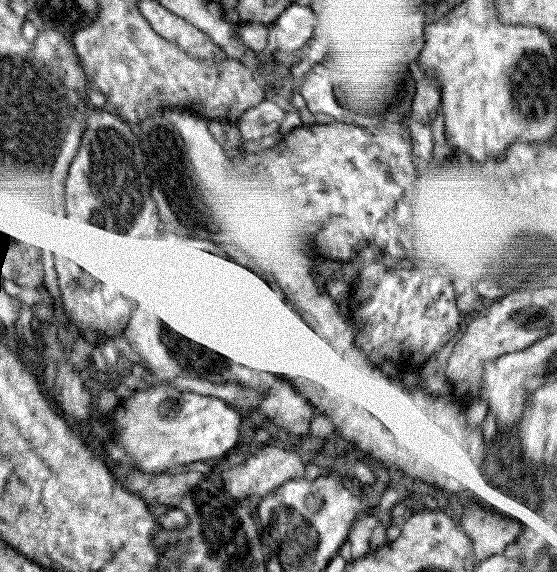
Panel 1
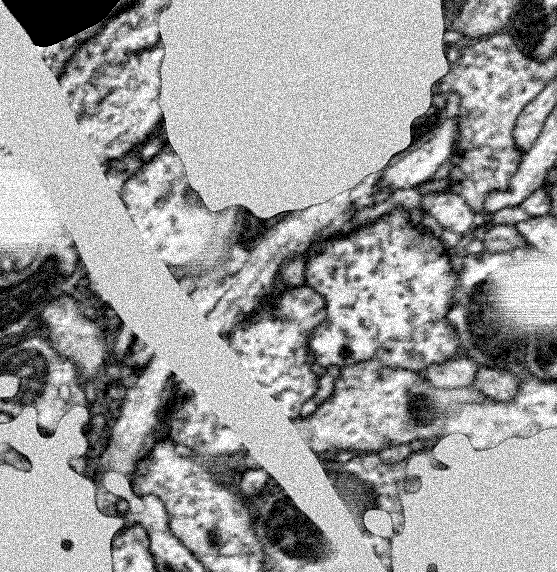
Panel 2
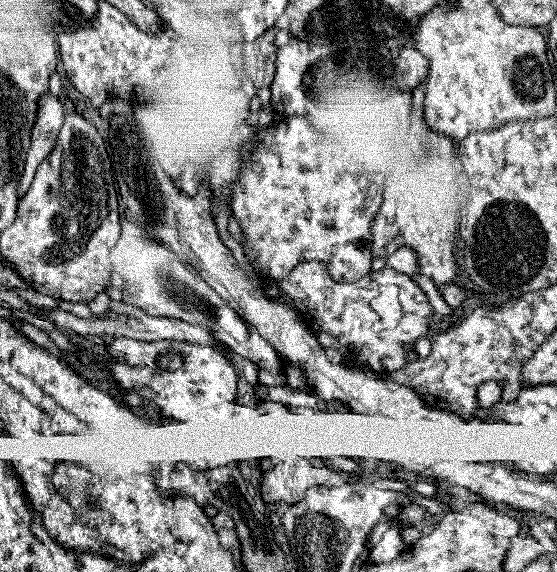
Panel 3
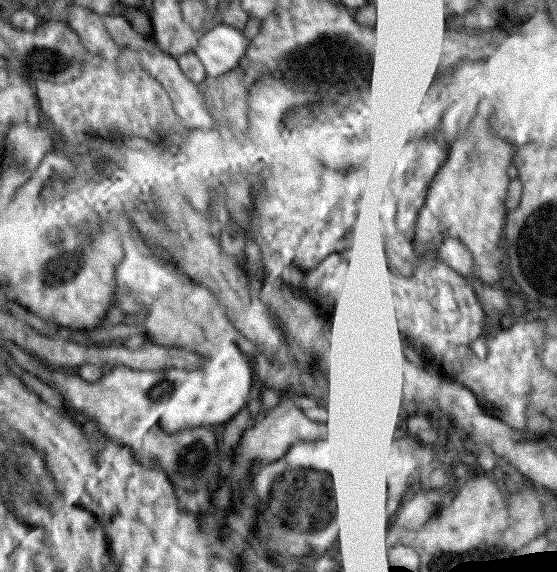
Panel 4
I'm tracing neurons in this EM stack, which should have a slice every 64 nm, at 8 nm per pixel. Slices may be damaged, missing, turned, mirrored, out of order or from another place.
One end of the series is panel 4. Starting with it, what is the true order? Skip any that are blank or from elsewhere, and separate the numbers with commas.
4, 3, 2, 1

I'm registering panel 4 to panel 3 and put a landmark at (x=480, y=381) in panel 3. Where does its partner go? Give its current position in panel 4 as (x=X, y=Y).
(x=526, y=390)

